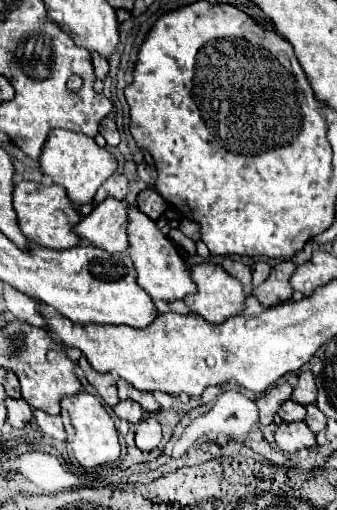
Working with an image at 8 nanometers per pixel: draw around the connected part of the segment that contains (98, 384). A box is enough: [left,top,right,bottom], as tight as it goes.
[79,357,119,407]

